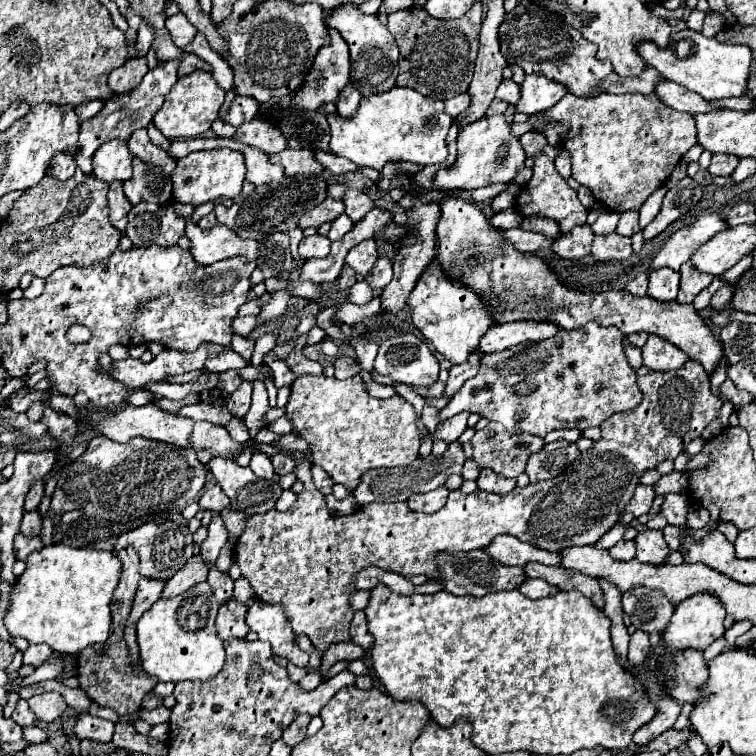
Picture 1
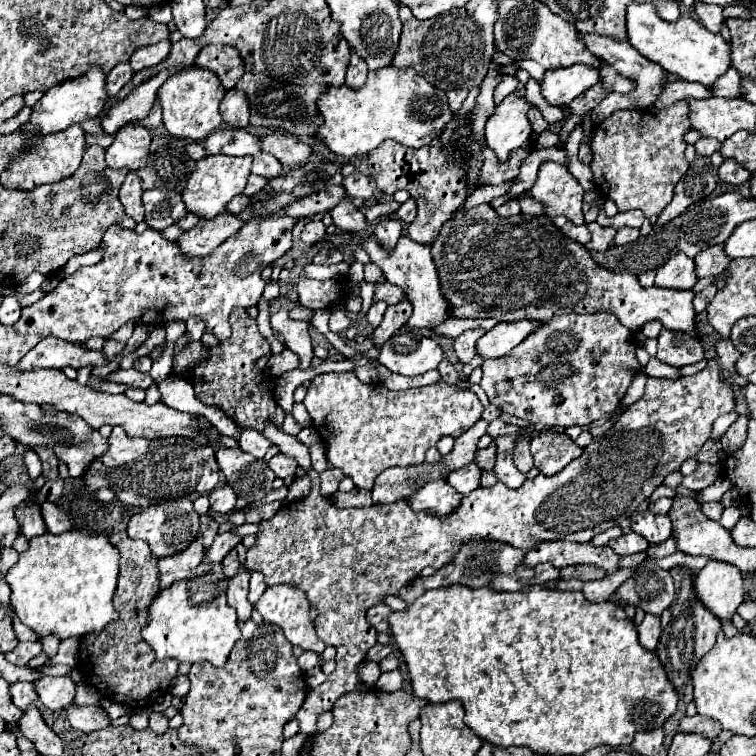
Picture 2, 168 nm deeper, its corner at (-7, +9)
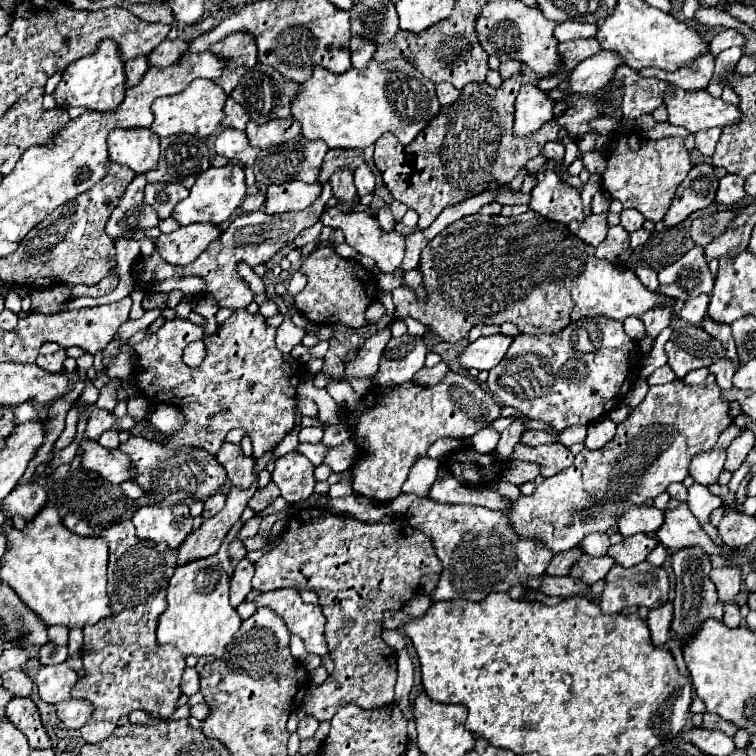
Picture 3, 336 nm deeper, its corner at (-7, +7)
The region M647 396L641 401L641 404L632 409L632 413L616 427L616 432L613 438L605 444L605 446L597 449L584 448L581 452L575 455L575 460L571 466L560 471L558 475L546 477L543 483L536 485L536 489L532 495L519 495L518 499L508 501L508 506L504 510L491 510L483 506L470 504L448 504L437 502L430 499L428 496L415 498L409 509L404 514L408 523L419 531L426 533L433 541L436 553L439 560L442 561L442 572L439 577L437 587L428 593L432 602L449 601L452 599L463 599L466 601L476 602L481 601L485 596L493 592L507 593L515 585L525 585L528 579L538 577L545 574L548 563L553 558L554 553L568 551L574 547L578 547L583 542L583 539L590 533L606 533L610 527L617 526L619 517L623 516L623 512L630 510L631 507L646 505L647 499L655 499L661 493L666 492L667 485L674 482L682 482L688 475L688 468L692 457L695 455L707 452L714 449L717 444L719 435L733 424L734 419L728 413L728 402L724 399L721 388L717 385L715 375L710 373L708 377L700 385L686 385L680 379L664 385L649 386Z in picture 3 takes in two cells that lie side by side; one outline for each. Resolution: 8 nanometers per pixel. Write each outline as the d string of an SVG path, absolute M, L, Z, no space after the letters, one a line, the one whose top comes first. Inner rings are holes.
M713 373L700 385L689 386L680 379L652 385L646 395L627 419L617 425L614 437L605 446L594 450L584 448L575 455L571 466L536 485L532 495L521 494L518 499L508 501L506 509L500 510L519 539L532 539L548 551L559 553L578 547L590 533L606 533L610 527L617 526L624 511L646 505L647 499L655 499L666 492L669 483L682 482L688 475L692 457L714 449L719 435L734 421Z
M421 496L415 498L404 515L410 525L431 537L439 560L442 561L443 569L437 587L428 593L432 602L452 599L476 602L493 592L507 593L515 585L523 586L528 579L545 574L548 563L553 558L554 553L540 543L532 542L532 539L519 539L500 510L470 504L442 503L428 496Z

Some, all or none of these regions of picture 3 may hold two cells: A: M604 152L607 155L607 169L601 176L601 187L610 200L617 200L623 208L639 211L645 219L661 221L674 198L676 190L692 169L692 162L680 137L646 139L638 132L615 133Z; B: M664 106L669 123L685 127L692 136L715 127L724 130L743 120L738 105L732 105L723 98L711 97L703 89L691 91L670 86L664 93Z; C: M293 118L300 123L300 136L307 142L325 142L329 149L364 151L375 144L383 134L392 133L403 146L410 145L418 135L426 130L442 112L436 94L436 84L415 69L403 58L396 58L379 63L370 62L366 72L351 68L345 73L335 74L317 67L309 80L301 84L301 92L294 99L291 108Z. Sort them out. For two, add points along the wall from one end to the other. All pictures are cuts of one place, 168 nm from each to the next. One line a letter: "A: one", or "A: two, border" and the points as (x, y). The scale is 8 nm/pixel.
A: one
B: one
C: one

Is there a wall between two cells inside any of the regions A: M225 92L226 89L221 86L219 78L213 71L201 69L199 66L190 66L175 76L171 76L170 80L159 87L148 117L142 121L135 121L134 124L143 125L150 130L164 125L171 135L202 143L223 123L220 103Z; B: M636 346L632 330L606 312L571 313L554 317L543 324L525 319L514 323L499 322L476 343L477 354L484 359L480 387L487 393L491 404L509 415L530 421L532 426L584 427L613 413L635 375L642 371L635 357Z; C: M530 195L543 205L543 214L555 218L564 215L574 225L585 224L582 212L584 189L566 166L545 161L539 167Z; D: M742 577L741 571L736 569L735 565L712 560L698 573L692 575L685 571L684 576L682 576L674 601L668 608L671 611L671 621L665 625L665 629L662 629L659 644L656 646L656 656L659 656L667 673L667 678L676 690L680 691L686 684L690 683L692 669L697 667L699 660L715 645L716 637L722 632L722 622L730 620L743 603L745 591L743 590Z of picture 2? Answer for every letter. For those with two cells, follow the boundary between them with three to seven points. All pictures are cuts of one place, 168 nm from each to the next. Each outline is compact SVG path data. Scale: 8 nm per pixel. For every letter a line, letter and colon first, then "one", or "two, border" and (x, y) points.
A: two, border (157, 99), (160, 105), (162, 124)
B: two, border (539, 323), (537, 328), (525, 336), (506, 355), (484, 360)
C: one
D: two, border (695, 573), (693, 581), (695, 595), (706, 608), (711, 610), (722, 621)

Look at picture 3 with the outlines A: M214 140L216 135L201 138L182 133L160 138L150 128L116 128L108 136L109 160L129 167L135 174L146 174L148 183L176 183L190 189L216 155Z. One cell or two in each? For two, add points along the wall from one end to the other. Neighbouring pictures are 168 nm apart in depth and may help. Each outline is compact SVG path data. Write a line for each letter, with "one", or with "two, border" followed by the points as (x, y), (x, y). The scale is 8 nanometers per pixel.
A: two, border (160, 138), (159, 158), (156, 167), (150, 169), (146, 174)

